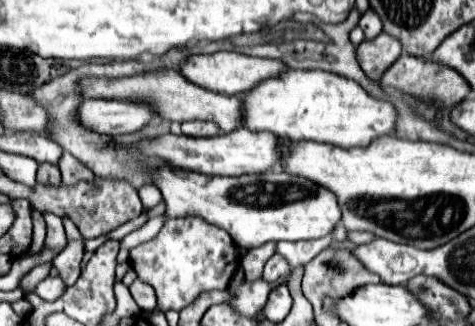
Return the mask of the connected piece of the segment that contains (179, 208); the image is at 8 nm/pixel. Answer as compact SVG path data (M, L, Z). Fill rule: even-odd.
M161 166L153 172L153 182L161 190L167 210L163 216L151 218L143 224L141 230L133 230L121 240L117 264L128 260L129 250L141 242L153 240L165 218L179 218L179 216L199 216L205 222L221 226L227 230L235 244L249 248L257 248L265 242L279 242L279 240L313 240L329 234L341 218L341 210L337 206L335 194L309 182L305 178L293 178L285 172L269 170L265 174L245 174L237 178L229 176L207 176L189 170L175 170L169 166ZM281 186L281 198L279 198Z

